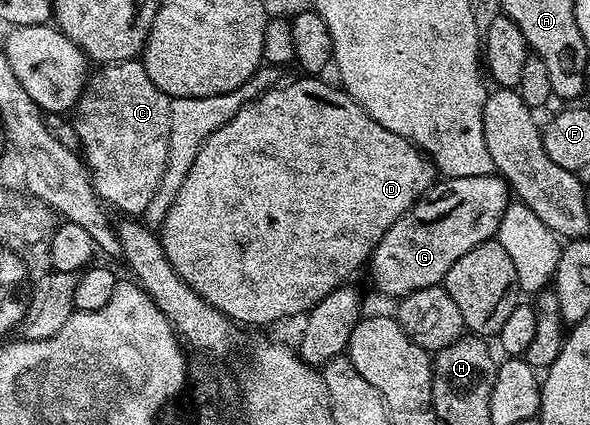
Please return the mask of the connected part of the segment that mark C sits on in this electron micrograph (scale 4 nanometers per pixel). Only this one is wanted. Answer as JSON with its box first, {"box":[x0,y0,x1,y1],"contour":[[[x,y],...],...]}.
{"box":[70,59,171,216],"contour":[[[139,59],[123,60],[120,63],[112,63],[103,65],[95,69],[90,75],[89,80],[84,85],[83,94],[80,95],[79,101],[73,108],[70,121],[75,127],[76,133],[81,145],[81,153],[88,170],[91,172],[91,182],[94,191],[99,199],[107,206],[120,210],[124,216],[140,216],[143,215],[146,206],[150,204],[150,200],[156,193],[158,186],[161,184],[162,176],[165,174],[166,158],[169,156],[169,136],[170,136],[170,106],[171,97],[164,91],[158,90],[154,86],[154,82],[150,81],[150,76],[146,74],[143,61]]]}

